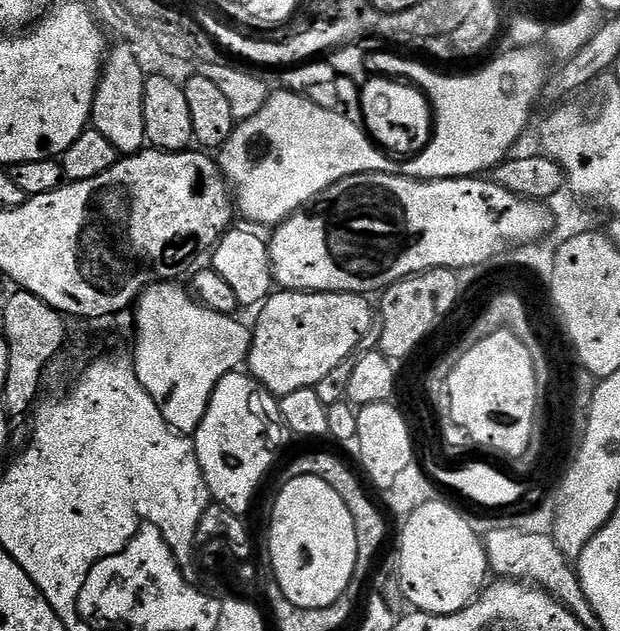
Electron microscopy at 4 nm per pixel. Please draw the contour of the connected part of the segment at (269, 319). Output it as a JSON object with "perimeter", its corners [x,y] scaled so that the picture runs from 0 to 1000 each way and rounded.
{"perimeter":[[[445,461],[418,491],[419,504],[406,521],[406,550],[397,574],[398,590],[421,604],[447,631],[468,626],[468,620],[502,616],[545,575],[563,571],[582,552],[587,532],[603,521],[603,483],[579,464],[479,464]]]}

